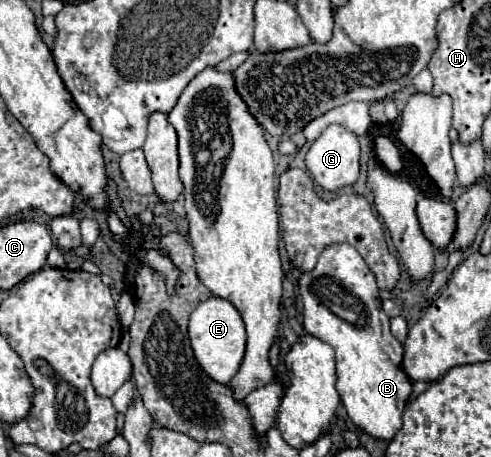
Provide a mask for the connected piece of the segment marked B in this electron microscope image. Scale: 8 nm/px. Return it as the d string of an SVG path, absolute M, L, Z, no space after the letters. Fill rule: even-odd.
M331 245L321 253L317 267L301 275L299 293L305 305L303 329L335 349L337 391L349 419L363 433L391 441L401 429L401 413L411 397L413 381L401 367L405 349L389 329L371 269L351 245ZM357 319L363 327L355 325Z

